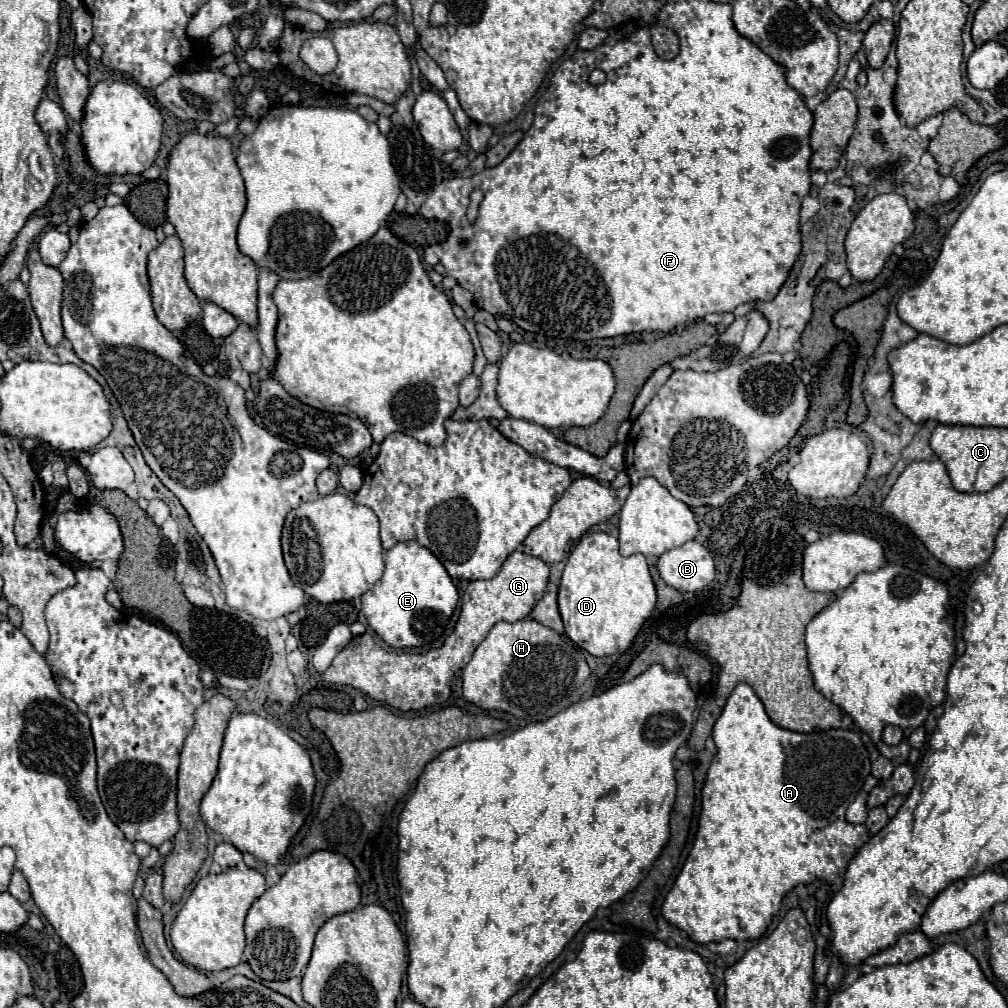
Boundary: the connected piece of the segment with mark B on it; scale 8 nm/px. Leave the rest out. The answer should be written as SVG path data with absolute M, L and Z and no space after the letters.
M694 540L664 552L656 566L660 578L680 592L704 590L714 580L714 560L710 552Z

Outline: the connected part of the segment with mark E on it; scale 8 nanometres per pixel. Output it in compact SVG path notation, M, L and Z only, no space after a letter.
M416 540L398 542L384 560L384 576L362 596L362 612L370 628L392 648L416 648L438 638L458 604L458 590L446 568Z

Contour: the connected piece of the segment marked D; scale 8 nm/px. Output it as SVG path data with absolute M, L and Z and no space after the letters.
M590 532L584 534L574 550L570 552L560 586L558 586L558 610L566 628L566 634L574 644L590 652L592 656L610 656L620 650L628 650L642 624L650 618L656 604L656 590L650 578L648 562L642 554L632 554L628 558L620 556L618 540L606 532Z

